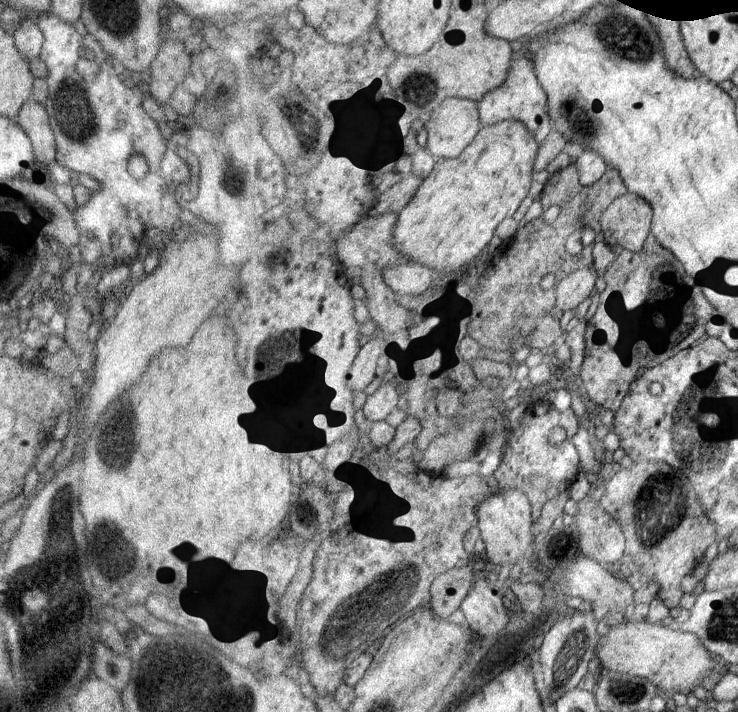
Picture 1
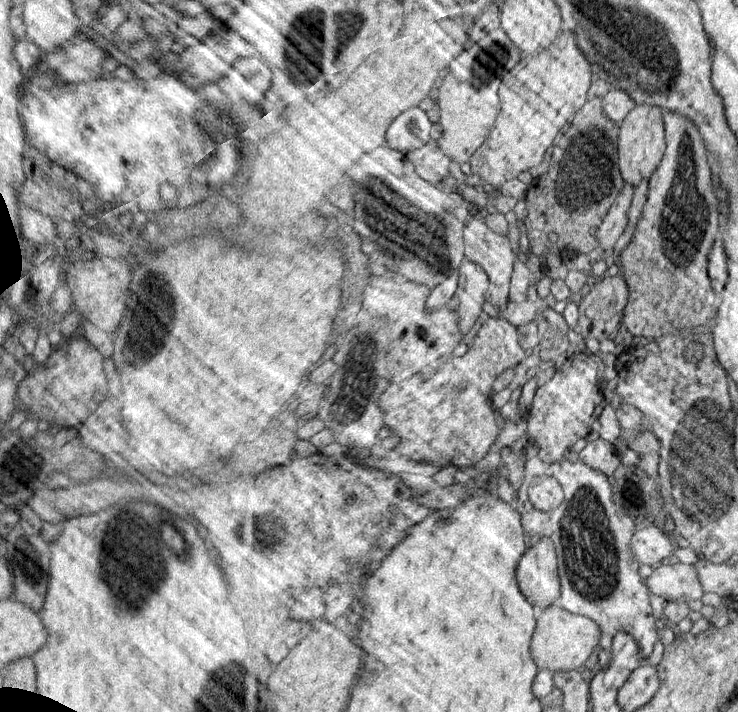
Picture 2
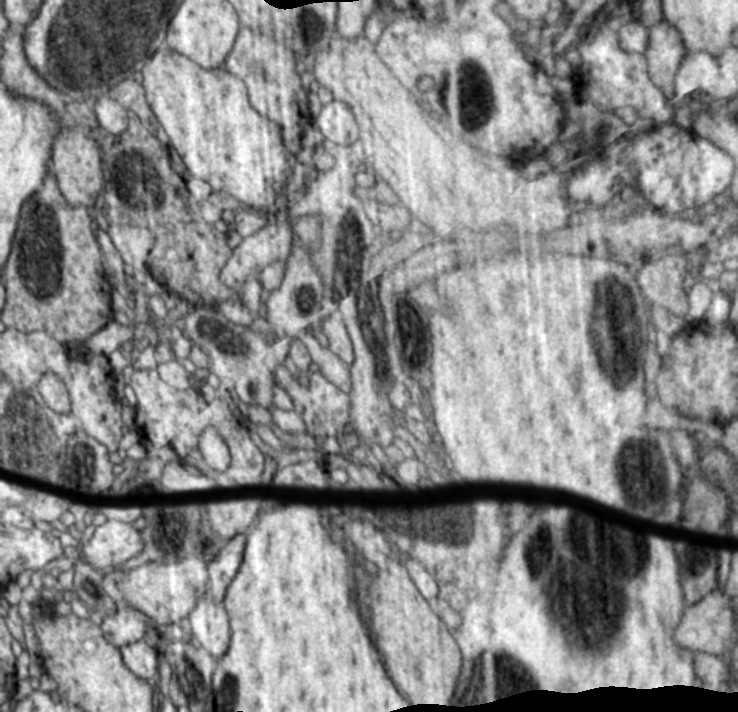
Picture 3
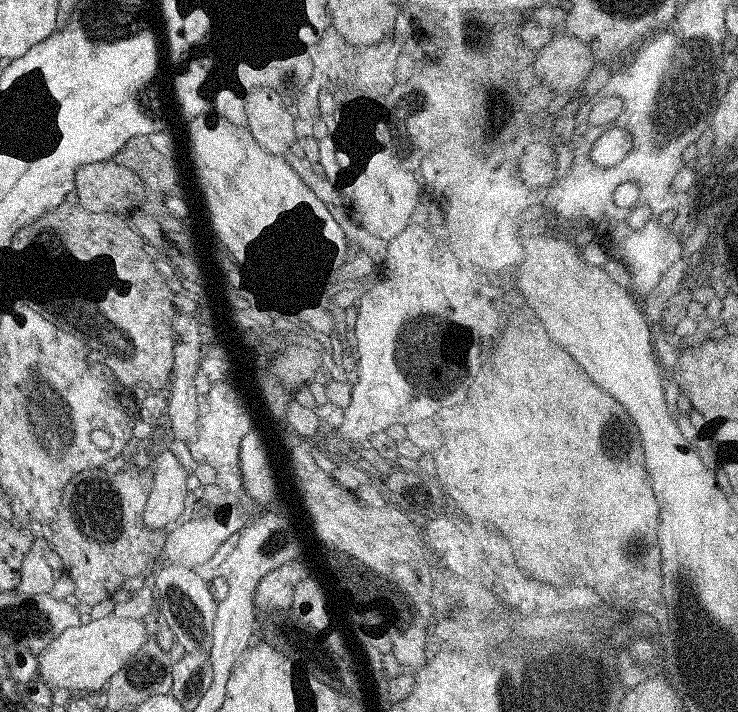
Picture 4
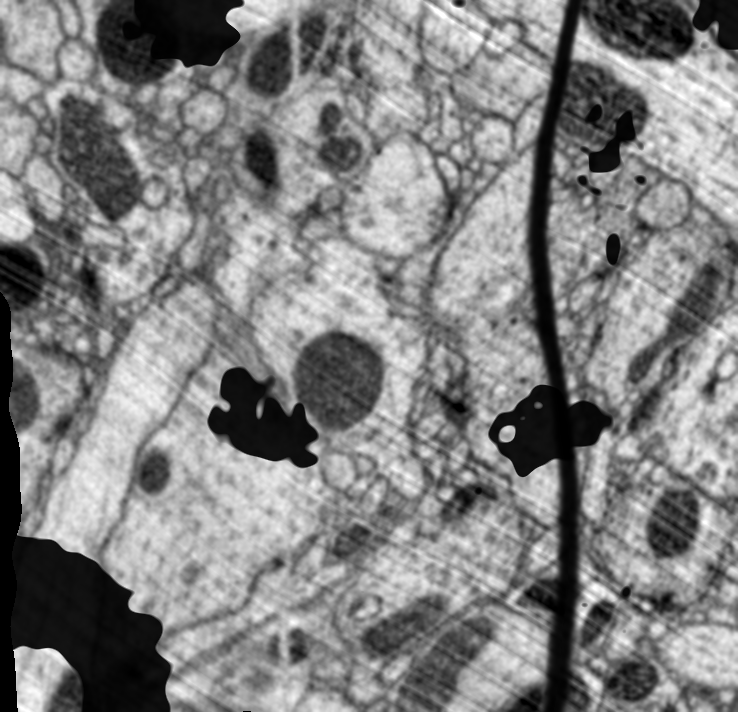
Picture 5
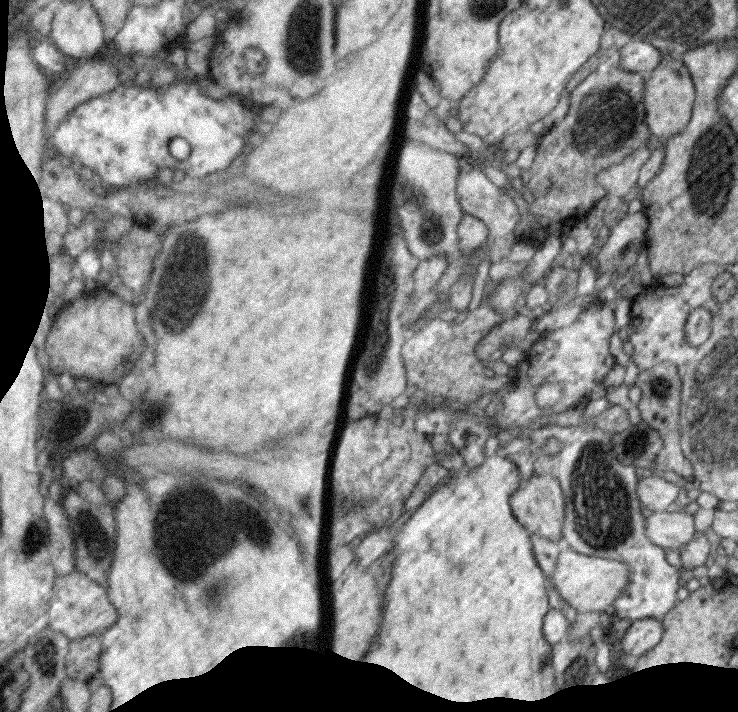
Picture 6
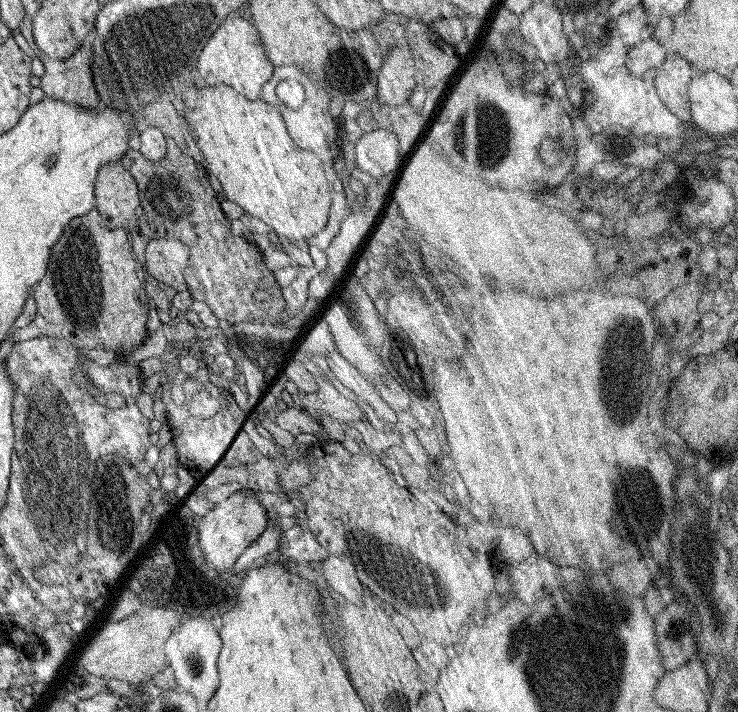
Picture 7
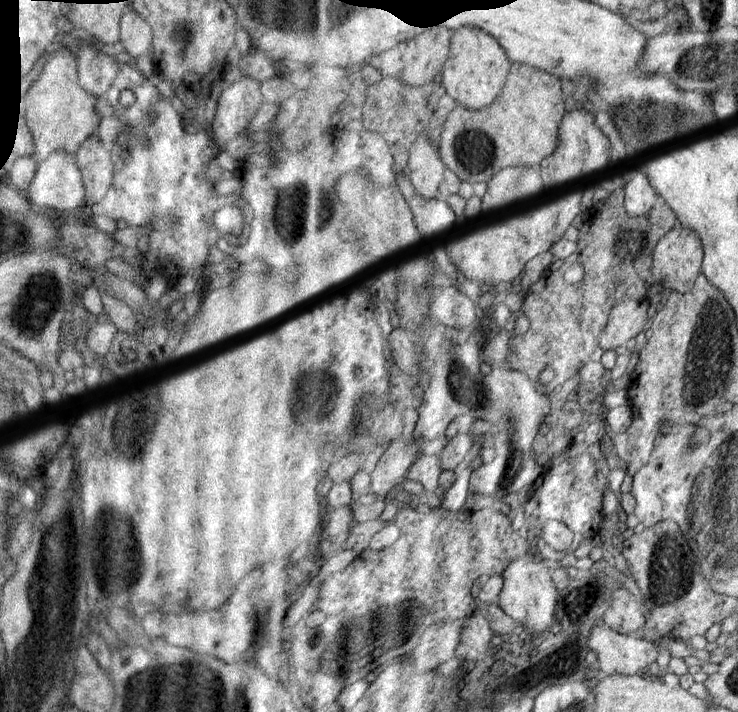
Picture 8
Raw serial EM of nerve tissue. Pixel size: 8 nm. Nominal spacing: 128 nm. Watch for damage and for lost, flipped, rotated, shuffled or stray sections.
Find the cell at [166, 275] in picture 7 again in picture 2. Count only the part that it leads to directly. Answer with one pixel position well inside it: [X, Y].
[615, 222]

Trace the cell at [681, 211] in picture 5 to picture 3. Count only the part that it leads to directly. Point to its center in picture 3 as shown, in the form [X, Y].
[75, 158]

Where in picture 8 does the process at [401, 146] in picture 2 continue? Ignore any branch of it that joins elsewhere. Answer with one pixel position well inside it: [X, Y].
[433, 218]

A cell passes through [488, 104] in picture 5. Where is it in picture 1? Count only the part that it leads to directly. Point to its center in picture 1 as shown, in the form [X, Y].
[466, 62]

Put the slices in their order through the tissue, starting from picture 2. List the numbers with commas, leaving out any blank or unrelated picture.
2, 6, 3, 7, 8, 1, 4, 5

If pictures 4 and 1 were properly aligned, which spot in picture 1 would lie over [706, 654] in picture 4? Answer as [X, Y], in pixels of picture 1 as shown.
[57, 655]

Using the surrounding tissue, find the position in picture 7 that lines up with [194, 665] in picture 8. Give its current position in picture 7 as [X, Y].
[558, 619]

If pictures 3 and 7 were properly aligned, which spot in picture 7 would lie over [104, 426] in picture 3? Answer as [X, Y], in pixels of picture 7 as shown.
[136, 437]

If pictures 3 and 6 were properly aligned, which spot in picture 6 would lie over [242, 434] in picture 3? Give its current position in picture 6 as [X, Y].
[520, 379]

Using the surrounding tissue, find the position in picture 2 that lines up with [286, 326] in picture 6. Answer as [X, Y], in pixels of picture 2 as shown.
[230, 365]

